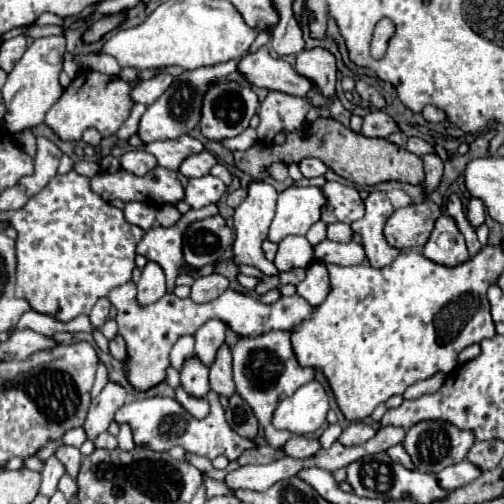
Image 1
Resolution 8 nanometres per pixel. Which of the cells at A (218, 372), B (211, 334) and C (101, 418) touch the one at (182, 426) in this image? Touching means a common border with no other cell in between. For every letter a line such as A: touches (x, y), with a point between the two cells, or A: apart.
A: touches (216, 392)
B: apart
C: touches (120, 408)

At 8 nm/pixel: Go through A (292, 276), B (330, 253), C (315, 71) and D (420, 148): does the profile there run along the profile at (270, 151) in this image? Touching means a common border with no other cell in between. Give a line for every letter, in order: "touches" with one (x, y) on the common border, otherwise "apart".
A: apart
B: apart
C: apart
D: touches (413, 153)

